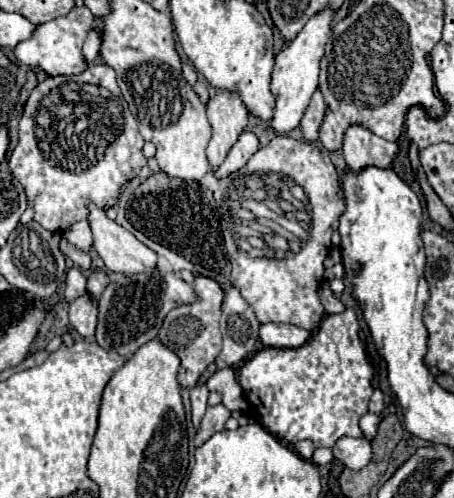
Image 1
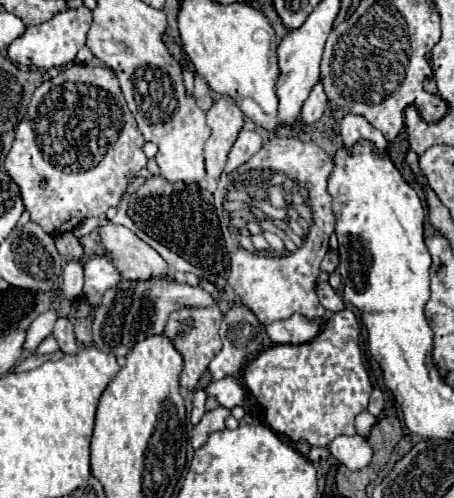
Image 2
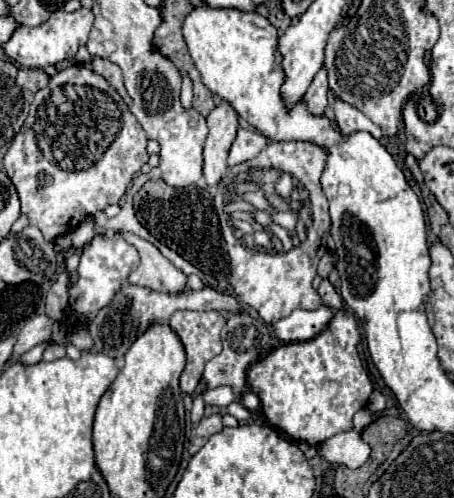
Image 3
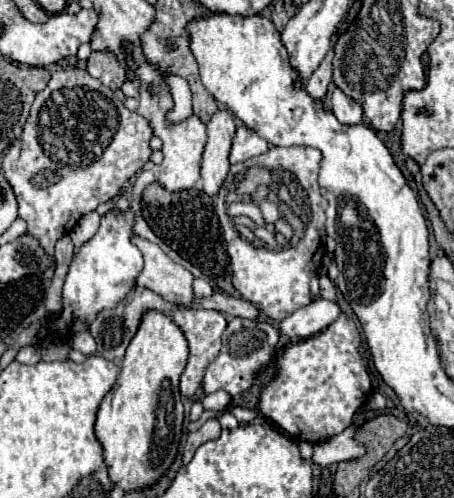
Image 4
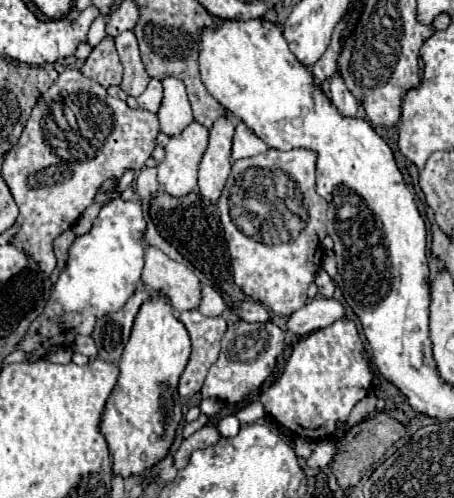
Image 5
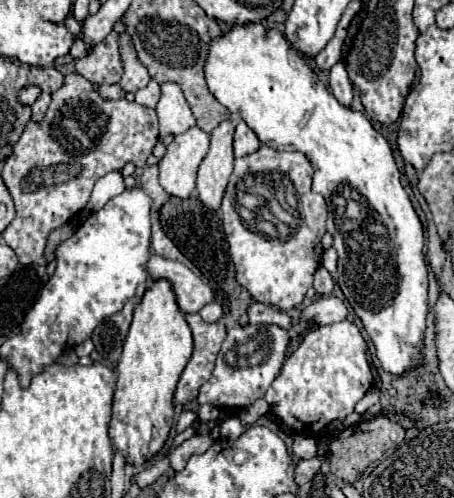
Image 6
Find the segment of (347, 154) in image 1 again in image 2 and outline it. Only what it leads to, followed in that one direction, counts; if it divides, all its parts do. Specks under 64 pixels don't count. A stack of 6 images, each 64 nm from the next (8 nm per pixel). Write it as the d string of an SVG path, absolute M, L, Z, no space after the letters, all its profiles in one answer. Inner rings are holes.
M344 116L342 120L342 142L346 148L352 148L356 140L372 140L376 144L376 152L388 152L388 140L362 116Z

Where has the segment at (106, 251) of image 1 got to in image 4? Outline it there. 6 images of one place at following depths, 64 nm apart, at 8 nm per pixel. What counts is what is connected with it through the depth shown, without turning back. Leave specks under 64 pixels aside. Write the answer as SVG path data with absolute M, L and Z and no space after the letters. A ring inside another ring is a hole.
M132 236L132 244L136 244L144 256L144 268L136 278L136 286L148 288L174 304L192 304L194 276L180 264L172 262L156 244L140 236Z

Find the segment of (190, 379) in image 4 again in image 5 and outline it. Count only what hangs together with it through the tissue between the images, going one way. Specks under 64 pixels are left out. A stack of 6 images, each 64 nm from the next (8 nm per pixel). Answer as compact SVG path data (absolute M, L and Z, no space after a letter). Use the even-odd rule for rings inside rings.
M184 310L178 314L178 320L186 326L192 340L192 356L180 376L178 394L180 398L190 398L200 392L208 368L220 354L226 322L222 316L204 316L200 310Z

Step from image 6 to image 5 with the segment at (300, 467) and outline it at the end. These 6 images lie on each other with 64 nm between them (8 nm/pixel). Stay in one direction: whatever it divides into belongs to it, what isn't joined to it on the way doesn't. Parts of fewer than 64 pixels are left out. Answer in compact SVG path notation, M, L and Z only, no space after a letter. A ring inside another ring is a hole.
M336 440L318 442L318 446L316 446L316 450L312 452L312 456L308 458L306 466L308 466L308 468L316 468L316 466L318 466L318 468L324 468L324 466L328 466L328 464L334 460L336 452L338 452Z

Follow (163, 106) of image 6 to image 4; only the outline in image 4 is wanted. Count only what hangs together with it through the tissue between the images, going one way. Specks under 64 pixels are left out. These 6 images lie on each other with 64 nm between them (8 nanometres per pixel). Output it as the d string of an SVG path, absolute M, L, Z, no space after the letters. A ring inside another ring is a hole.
M172 76L168 78L168 84L170 84L172 98L174 98L174 110L168 114L168 120L178 122L178 120L188 118L192 114L192 92L190 92L188 80L180 76Z

